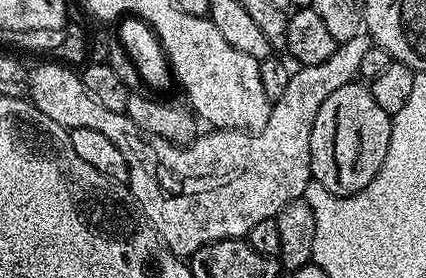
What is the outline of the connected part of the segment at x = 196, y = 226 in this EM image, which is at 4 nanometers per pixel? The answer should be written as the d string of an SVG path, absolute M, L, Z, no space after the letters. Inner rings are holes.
M361 33L350 37L350 41L339 44L330 58L322 61L322 65L300 67L292 71L290 85L286 85L282 97L272 103L270 121L262 131L245 133L231 129L212 129L209 135L197 134L190 143L183 145L171 143L168 139L160 139L156 135L148 135L140 131L134 121L123 111L114 113L111 109L102 109L90 93L86 93L86 85L79 74L71 66L59 61L44 61L36 68L31 68L28 76L27 94L30 102L50 121L58 121L58 125L69 129L98 129L126 157L128 170L127 188L136 199L152 228L160 234L165 245L175 255L190 257L198 249L223 239L244 239L258 225L258 221L275 219L276 214L292 199L299 199L308 188L312 179L310 165L310 129L314 129L314 117L318 117L318 109L322 109L322 101L334 93L342 85L353 82L359 76L362 56L374 46L371 35Z

